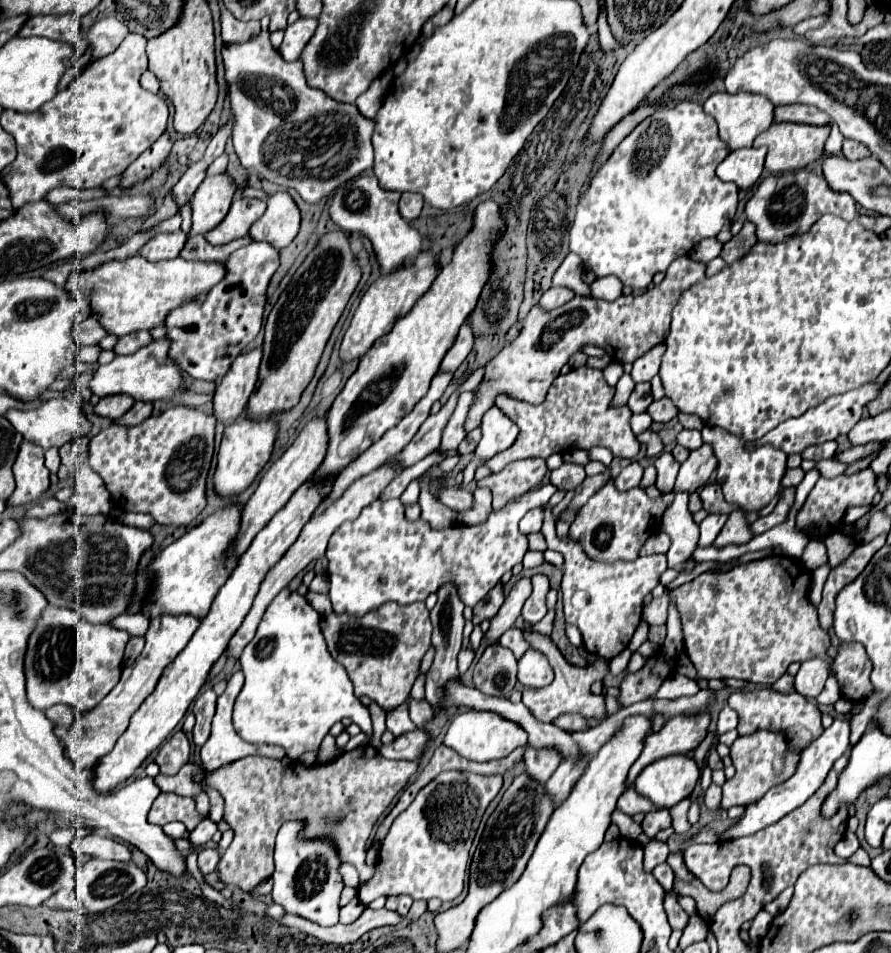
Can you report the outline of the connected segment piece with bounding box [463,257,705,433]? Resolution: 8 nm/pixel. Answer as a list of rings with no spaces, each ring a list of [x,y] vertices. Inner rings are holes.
[[[679,257],[665,271],[665,279],[659,285],[647,289],[643,295],[637,297],[621,295],[611,303],[575,295],[569,303],[555,307],[551,311],[545,311],[539,305],[535,305],[525,317],[519,337],[509,345],[505,345],[501,353],[485,365],[483,379],[475,391],[475,399],[469,407],[469,415],[463,425],[465,433],[481,425],[483,413],[495,405],[497,395],[507,395],[511,399],[527,401],[533,405],[543,403],[545,393],[559,375],[561,367],[585,343],[603,347],[611,357],[615,353],[615,359],[621,363],[633,363],[651,347],[665,341],[669,333],[671,311],[677,299],[681,297],[683,291],[687,291],[691,285],[703,279],[705,279],[703,263],[695,263],[689,257]]]

